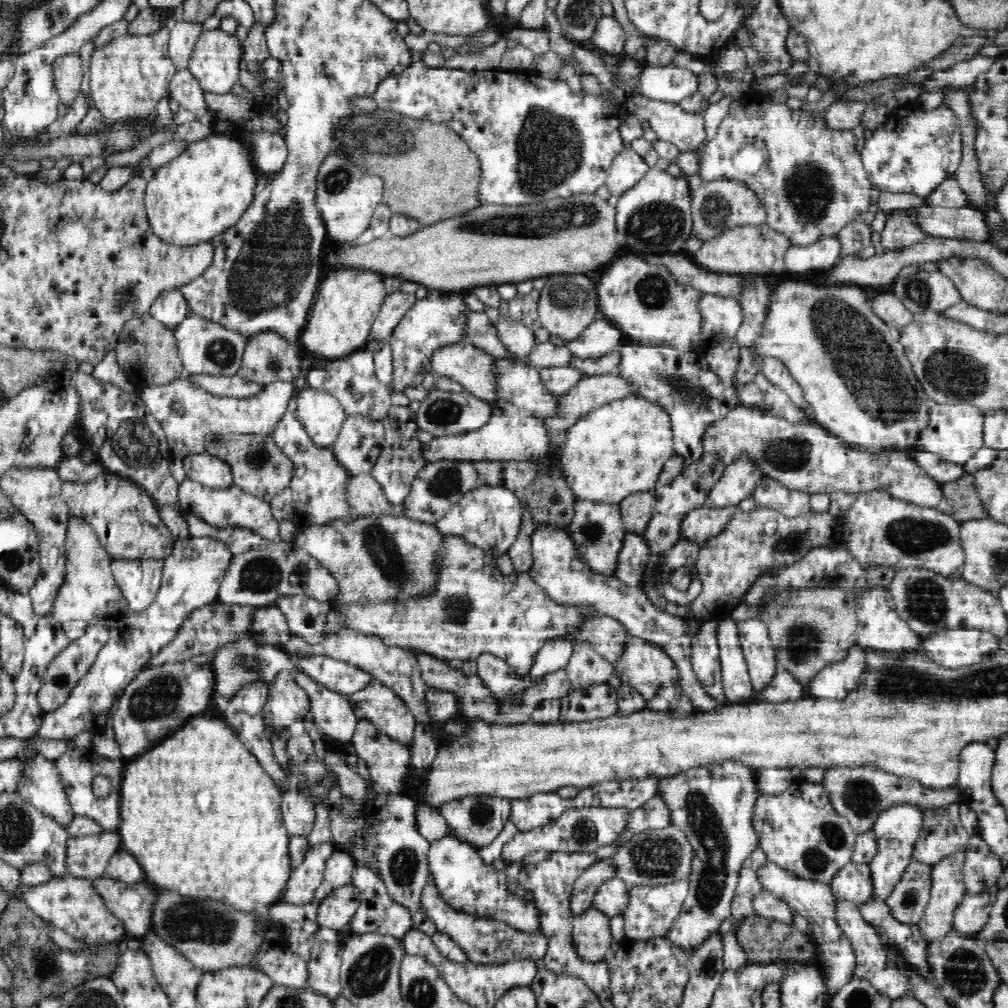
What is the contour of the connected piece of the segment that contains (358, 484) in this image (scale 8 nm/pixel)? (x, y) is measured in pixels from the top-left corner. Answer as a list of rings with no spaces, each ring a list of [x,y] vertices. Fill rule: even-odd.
[[[370,474],[352,477],[345,492],[349,508],[352,508],[353,511],[352,516],[404,517],[405,507],[403,504],[394,509],[390,507],[382,495],[380,486]]]

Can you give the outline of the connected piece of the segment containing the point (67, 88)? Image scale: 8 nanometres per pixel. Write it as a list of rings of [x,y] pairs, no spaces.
[[[62,53],[52,62],[52,70],[60,103],[71,107],[81,92],[83,72],[79,53]]]

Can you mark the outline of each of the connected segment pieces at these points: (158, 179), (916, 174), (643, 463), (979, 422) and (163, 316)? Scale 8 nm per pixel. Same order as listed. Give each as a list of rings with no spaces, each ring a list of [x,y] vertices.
[[[219,129],[212,136],[188,144],[180,156],[167,162],[158,169],[154,178],[148,179],[144,195],[147,219],[150,220],[156,237],[163,238],[166,242],[178,245],[210,242],[215,236],[236,224],[236,221],[240,220],[247,208],[251,206],[259,177],[259,171],[252,163],[250,147],[239,138],[236,132]]]
[[[944,106],[929,111],[899,108],[868,134],[862,148],[863,167],[873,188],[886,192],[930,196],[936,186],[953,178],[963,155],[960,121]]]
[[[621,397],[587,412],[568,431],[560,462],[564,478],[578,501],[620,504],[635,493],[652,492],[664,464],[675,456],[671,416],[654,401]]]
[[[932,403],[929,408],[929,421],[921,433],[919,448],[932,452],[940,460],[964,465],[969,462],[984,445],[984,412],[970,404]]]
[[[180,288],[165,289],[151,304],[149,312],[174,333],[176,326],[189,314],[190,308]]]

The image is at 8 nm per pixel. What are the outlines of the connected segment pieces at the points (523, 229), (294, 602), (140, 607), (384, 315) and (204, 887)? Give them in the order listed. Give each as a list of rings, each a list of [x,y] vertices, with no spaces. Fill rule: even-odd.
[[[575,194],[566,198],[552,198],[529,205],[484,205],[458,217],[422,226],[415,234],[406,237],[376,238],[368,244],[358,244],[336,254],[330,254],[324,268],[326,272],[340,265],[359,270],[372,269],[387,279],[398,278],[426,286],[437,293],[454,291],[465,293],[473,287],[498,286],[518,283],[533,278],[554,274],[584,274],[594,270],[598,264],[612,260],[618,250],[616,242],[616,220],[614,206],[596,195]]]
[[[292,595],[279,598],[274,606],[285,614],[291,632],[304,637],[308,643],[322,641],[328,632],[345,627],[344,615],[337,614],[332,603]]]
[[[111,559],[111,570],[129,610],[143,611],[153,603],[162,583],[164,561]]]
[[[399,289],[388,291],[381,309],[372,323],[371,336],[374,339],[388,338],[416,301],[415,294],[404,293]]]
[[[196,716],[196,720],[190,720],[180,728],[180,732],[174,732],[160,744],[160,748],[152,747],[152,752],[144,752],[144,756],[138,756],[132,762],[126,762],[124,769],[124,780],[120,791],[120,822],[116,832],[121,838],[122,849],[136,857],[140,863],[145,877],[166,890],[176,890],[182,896],[193,896],[200,898],[212,898],[212,900],[222,900],[235,911],[242,912],[266,910],[274,907],[278,900],[282,899],[286,890],[288,879],[291,875],[291,855],[289,852],[290,833],[283,823],[281,811],[281,791],[277,787],[272,777],[263,769],[259,760],[250,754],[244,744],[236,738],[232,732],[232,727],[221,718],[204,718]]]

